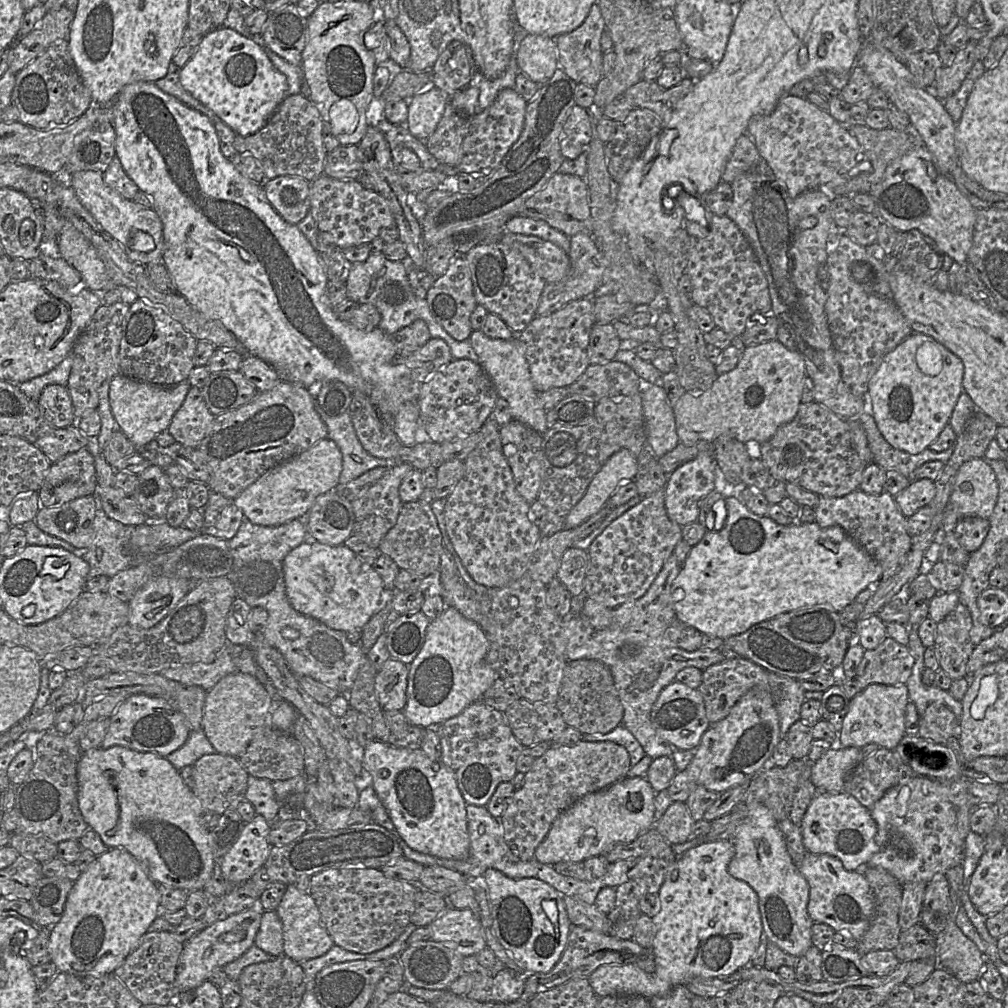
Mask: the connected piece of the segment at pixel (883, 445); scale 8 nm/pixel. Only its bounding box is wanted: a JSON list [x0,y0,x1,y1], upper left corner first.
[848,413,954,477]

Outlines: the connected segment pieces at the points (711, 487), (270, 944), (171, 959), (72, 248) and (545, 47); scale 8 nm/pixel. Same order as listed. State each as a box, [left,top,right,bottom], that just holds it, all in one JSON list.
[[665,452,716,527],[254,911,283,957],[114,931,184,1005],[57,219,138,305],[517,34,558,86]]

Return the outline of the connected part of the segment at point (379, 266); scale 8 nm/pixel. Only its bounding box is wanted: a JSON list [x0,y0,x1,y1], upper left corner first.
[345,252,479,363]

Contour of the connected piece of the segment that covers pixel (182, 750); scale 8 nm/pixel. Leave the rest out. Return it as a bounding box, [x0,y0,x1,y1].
[167,730,216,769]

